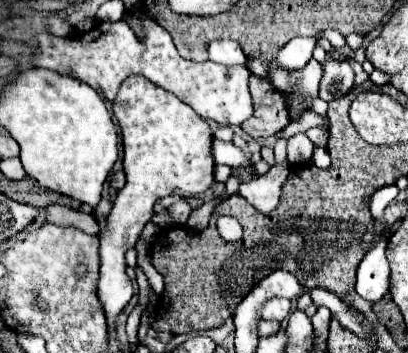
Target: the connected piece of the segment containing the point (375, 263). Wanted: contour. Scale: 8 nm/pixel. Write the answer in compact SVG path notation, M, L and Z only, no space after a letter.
M377 240L375 246L365 254L357 270L355 292L367 302L375 304L389 292L389 264L385 258L387 240Z

